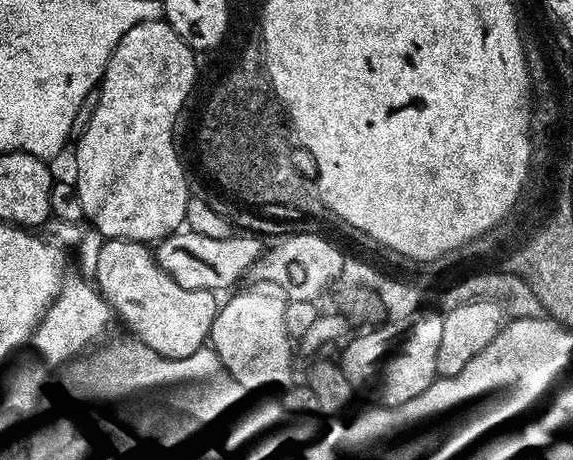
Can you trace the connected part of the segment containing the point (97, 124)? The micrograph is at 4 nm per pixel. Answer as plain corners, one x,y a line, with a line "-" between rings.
157,19
156,21
144,21
132,25
128,33
116,45
112,57
106,66
106,74
102,76
100,84
100,105
96,105
96,113
92,113
92,125
76,141
78,152
74,155
74,167
78,170
78,179
76,186
80,193
80,205
84,205
84,216
89,224
94,226
99,233
106,239
131,239
134,243
153,244
155,241
161,241
167,235
173,235
179,230
186,221
186,206
192,198
192,191
186,188
186,171
182,168
182,163
178,160
178,151
174,148
174,122
178,119
178,114
182,111
182,102
190,95
190,90
194,87
194,59
195,52
191,51
190,46
173,31
170,24

